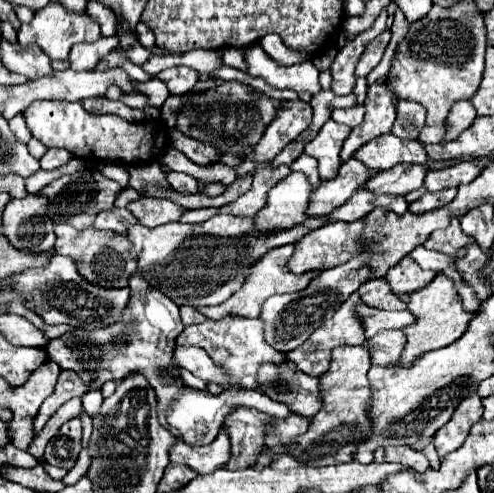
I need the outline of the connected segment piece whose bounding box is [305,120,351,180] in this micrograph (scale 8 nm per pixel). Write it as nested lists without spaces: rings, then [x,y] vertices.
[[[329,120],[319,134],[305,146],[305,154],[317,158],[319,162],[319,176],[321,180],[333,180],[339,174],[341,168],[341,148],[345,138],[349,136],[351,128],[337,124],[333,120]]]

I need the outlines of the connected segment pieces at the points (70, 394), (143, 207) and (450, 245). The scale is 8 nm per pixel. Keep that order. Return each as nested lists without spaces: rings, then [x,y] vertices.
[[[63,370],[61,376],[59,376],[59,380],[57,380],[55,392],[47,398],[47,402],[41,404],[41,410],[39,410],[39,414],[37,414],[37,418],[35,418],[35,426],[33,426],[35,432],[37,432],[37,434],[41,432],[41,428],[45,426],[45,422],[55,414],[55,410],[57,410],[63,402],[67,402],[69,398],[75,398],[75,396],[83,396],[89,388],[91,388],[91,386],[85,384],[85,382],[79,378],[79,374],[75,374],[73,370]]]
[[[141,196],[139,200],[131,202],[131,206],[127,206],[143,226],[159,226],[159,224],[167,224],[167,222],[177,222],[187,208],[177,206],[171,200],[165,198],[147,198]]]
[[[453,218],[451,224],[445,230],[435,230],[427,240],[425,240],[425,248],[429,250],[437,250],[441,254],[461,254],[465,246],[469,246],[473,242],[471,236],[463,234],[461,226],[459,226],[459,218]]]

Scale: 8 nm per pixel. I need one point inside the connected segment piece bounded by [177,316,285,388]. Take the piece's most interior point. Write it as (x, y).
(237, 344)

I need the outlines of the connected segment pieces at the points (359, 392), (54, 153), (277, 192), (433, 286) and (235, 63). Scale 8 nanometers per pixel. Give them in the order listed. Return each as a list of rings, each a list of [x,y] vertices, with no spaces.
[[[367,344],[359,346],[339,346],[335,350],[331,368],[319,378],[323,390],[323,410],[311,418],[307,434],[299,436],[299,452],[291,452],[307,466],[331,466],[341,462],[351,462],[355,458],[357,446],[373,436],[371,424],[371,386],[367,372],[371,368],[371,348]]]
[[[47,150],[45,156],[41,158],[41,168],[43,170],[55,170],[59,166],[65,166],[71,158],[73,158],[73,154],[67,150]]]
[[[291,172],[271,190],[267,196],[267,206],[257,212],[259,230],[283,230],[303,224],[313,192],[315,190],[305,174]]]
[[[437,274],[435,280],[429,286],[425,286],[423,290],[417,290],[413,294],[403,294],[401,298],[403,298],[403,302],[407,302],[407,308],[417,318],[415,326],[407,326],[407,330],[403,330],[407,334],[407,346],[403,350],[401,364],[413,362],[415,358],[419,358],[419,354],[449,346],[451,342],[455,342],[457,338],[461,338],[465,334],[469,322],[477,316],[477,312],[469,312],[463,308],[455,282],[445,274]]]
[[[231,48],[223,50],[223,64],[243,70],[243,50],[231,50]]]

